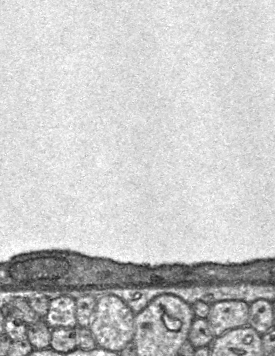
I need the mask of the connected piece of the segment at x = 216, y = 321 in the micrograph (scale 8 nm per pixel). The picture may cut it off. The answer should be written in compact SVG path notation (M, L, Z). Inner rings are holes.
M227 300L210 306L205 318L214 337L248 325L249 304L244 301Z

